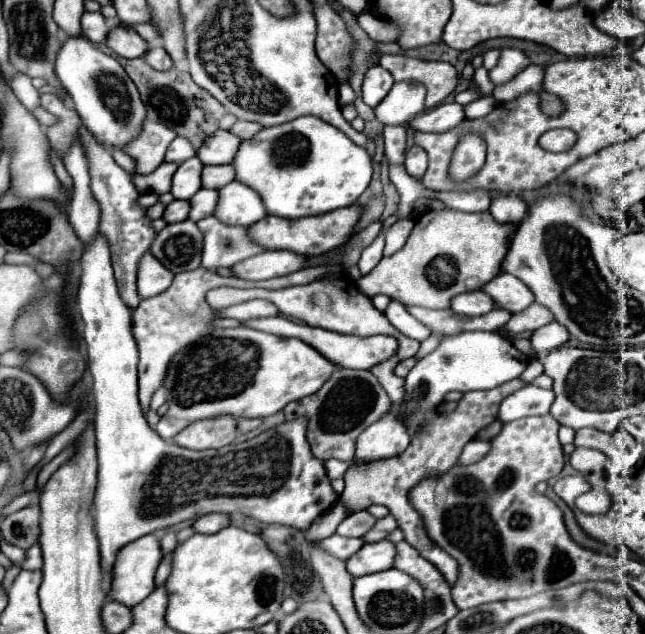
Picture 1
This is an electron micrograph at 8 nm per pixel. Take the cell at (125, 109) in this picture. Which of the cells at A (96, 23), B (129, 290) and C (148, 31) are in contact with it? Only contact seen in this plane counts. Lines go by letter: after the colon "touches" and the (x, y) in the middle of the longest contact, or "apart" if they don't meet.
A: touches (89, 40)
B: touches (95, 137)
C: apart

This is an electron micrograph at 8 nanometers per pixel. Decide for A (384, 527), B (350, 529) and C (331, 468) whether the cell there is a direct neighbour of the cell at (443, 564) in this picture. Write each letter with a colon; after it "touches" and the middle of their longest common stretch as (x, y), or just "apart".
A: touches (394, 519)
B: touches (356, 511)
C: touches (347, 470)

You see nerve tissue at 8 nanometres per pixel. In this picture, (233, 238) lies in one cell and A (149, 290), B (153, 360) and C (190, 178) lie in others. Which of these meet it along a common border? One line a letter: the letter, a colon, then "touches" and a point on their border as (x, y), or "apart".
A: apart
B: touches (208, 268)
C: apart

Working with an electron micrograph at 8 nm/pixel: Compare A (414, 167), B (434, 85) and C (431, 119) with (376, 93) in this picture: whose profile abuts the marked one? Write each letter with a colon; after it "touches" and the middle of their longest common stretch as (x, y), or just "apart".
A: apart
B: touches (387, 70)
C: apart

